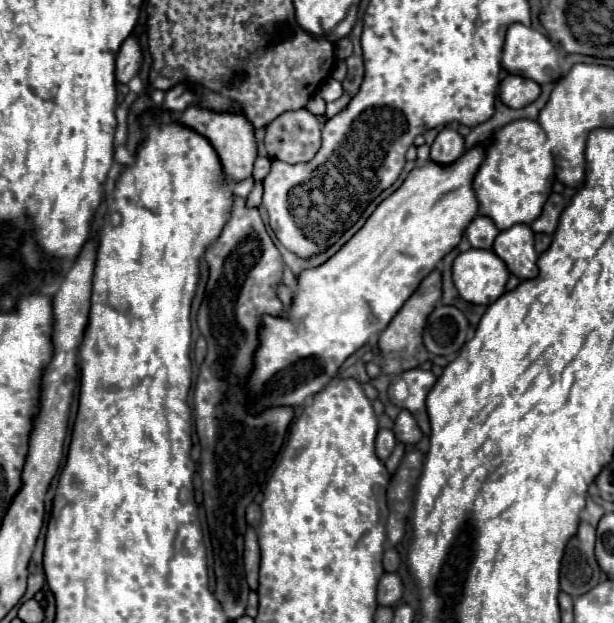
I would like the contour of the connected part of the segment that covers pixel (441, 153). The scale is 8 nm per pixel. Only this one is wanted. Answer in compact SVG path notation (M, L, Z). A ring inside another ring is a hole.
M442 129L436 141L432 143L430 161L438 165L452 165L464 153L464 139L454 129Z

